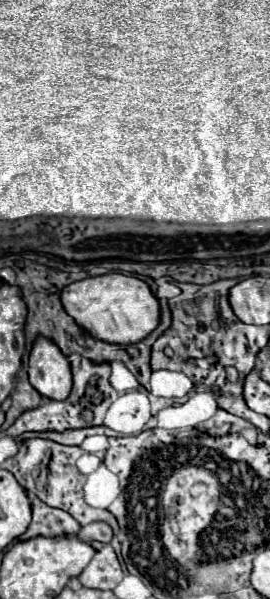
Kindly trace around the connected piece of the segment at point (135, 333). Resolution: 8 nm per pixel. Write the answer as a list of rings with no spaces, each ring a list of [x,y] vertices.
[[[107,273],[71,283],[61,291],[61,303],[67,315],[71,315],[79,327],[83,327],[95,339],[113,345],[139,343],[159,325],[159,301],[151,293],[149,285],[123,273]]]

